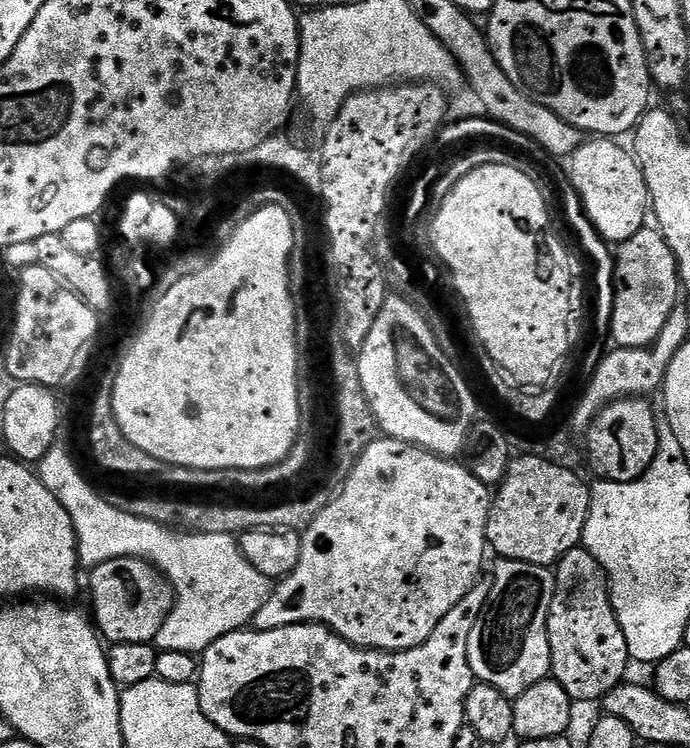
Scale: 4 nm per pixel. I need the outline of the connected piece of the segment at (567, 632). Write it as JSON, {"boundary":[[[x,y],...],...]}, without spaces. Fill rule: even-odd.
{"boundary":[[[577,546],[554,568],[556,593],[548,611],[548,641],[552,655],[551,679],[558,681],[572,701],[603,701],[614,686],[625,683],[630,665],[626,638],[612,609],[608,577],[587,548]]]}

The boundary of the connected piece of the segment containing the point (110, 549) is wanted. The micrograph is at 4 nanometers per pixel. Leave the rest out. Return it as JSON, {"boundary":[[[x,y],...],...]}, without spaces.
{"boundary":[[[53,446],[38,461],[38,475],[46,490],[50,490],[50,494],[62,502],[66,514],[70,514],[79,563],[91,570],[102,562],[133,556],[160,569],[174,589],[172,609],[154,641],[159,651],[182,650],[203,654],[218,638],[251,625],[254,614],[258,614],[258,610],[262,610],[262,602],[266,602],[270,581],[250,566],[236,536],[193,536],[138,518],[123,507],[115,508],[88,485],[71,454],[60,447]]]}

